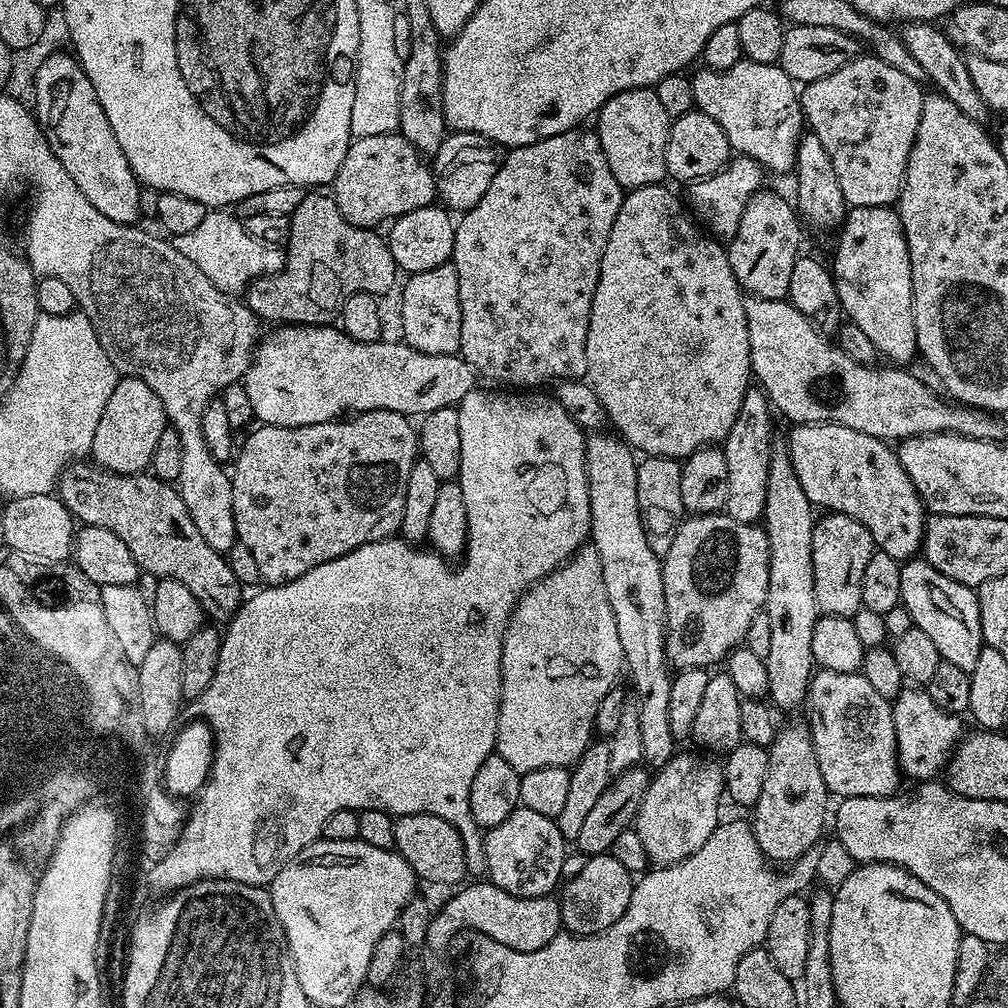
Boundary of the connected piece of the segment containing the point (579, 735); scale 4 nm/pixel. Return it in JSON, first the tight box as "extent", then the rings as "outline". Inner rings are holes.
{"extent":[495,546,624,774],"outline":[[[586,546],[564,567],[545,577],[543,582],[534,584],[513,609],[512,617],[508,619],[508,629],[504,635],[502,662],[500,663],[500,713],[498,714],[495,755],[506,758],[506,762],[510,762],[510,766],[514,766],[514,770],[521,774],[530,770],[542,770],[550,766],[568,768],[575,765],[580,755],[587,750],[588,745],[594,739],[598,706],[602,702],[602,698],[606,698],[608,691],[617,687],[616,671],[624,667],[624,651],[622,650],[622,642],[618,642],[618,626],[614,626],[614,614],[606,594],[606,582],[602,578],[602,562],[595,547]]]}

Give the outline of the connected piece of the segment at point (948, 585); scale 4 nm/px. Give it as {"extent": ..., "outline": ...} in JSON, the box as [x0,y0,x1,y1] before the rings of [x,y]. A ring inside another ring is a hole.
{"extent":[900,558,985,672],"outline":[[[923,558],[903,561],[900,573],[900,604],[910,614],[915,628],[923,630],[934,641],[934,646],[938,646],[940,659],[954,662],[954,666],[962,666],[962,670],[972,672],[981,648],[985,647],[977,589],[962,582],[954,582],[954,578],[946,578],[946,574],[934,570],[934,566],[930,566]]]}

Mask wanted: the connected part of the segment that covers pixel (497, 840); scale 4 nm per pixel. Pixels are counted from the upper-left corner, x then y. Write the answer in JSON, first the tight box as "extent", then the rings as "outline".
{"extent":[483,806,566,899],"outline":[[[517,806],[506,822],[487,829],[483,837],[487,879],[510,895],[526,899],[547,896],[556,883],[561,883],[566,841],[555,820],[529,808]]]}

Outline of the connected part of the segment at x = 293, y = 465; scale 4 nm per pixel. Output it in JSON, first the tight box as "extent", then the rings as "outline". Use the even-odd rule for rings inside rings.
{"extent":[231,410,418,585],"outline":[[[374,410],[361,412],[351,418],[340,418],[326,424],[311,424],[297,428],[279,428],[273,424],[257,427],[257,432],[244,444],[244,449],[235,457],[236,469],[231,469],[232,477],[232,509],[234,510],[234,526],[239,543],[254,554],[254,563],[258,566],[258,574],[265,585],[285,584],[291,580],[302,578],[314,566],[322,566],[334,558],[352,552],[358,546],[387,540],[400,532],[402,522],[402,506],[406,506],[406,478],[410,478],[412,463],[418,458],[418,432],[407,415],[390,410]]]}

